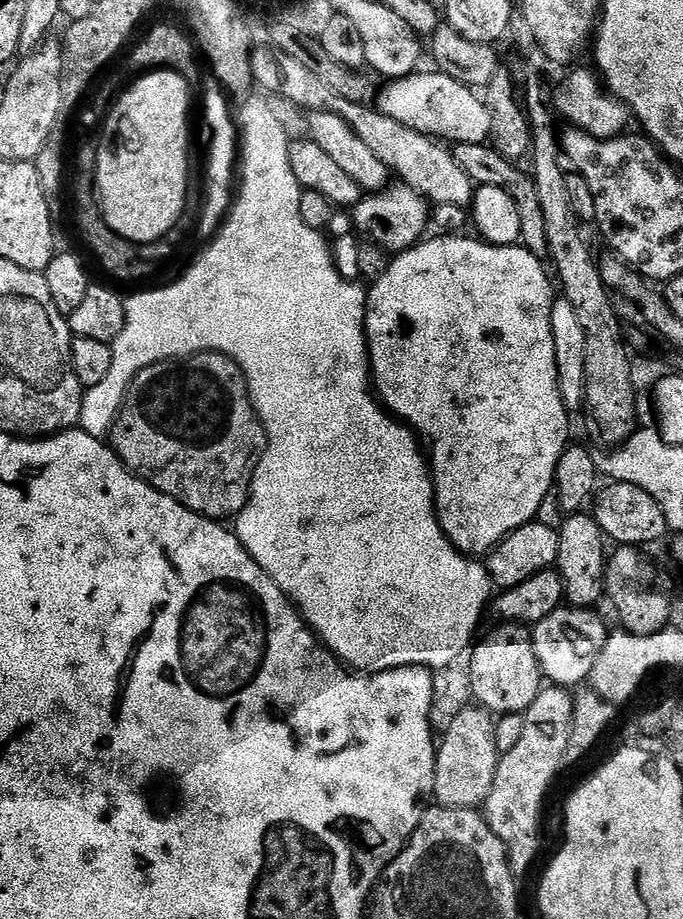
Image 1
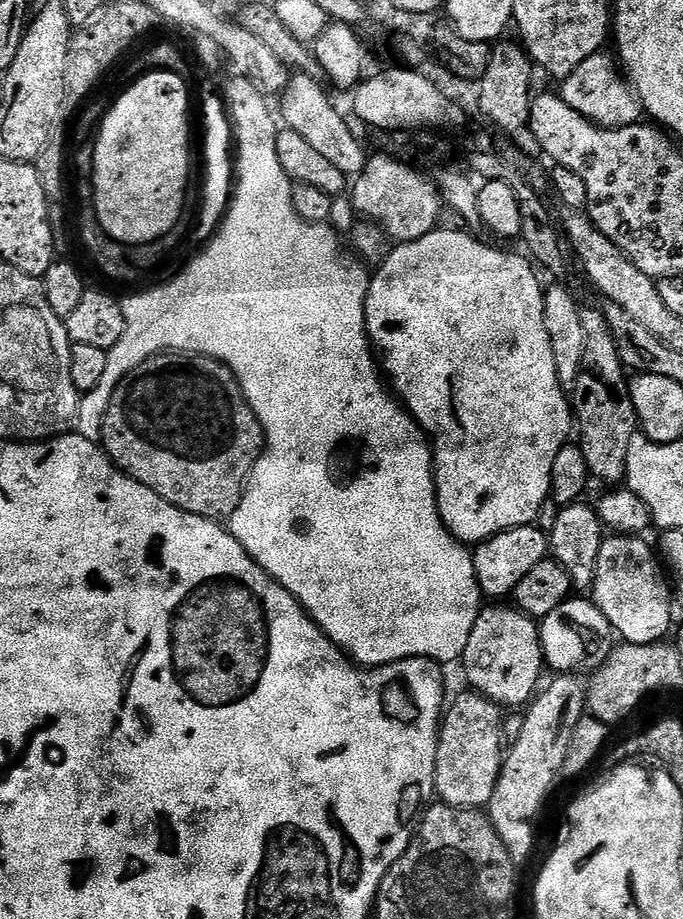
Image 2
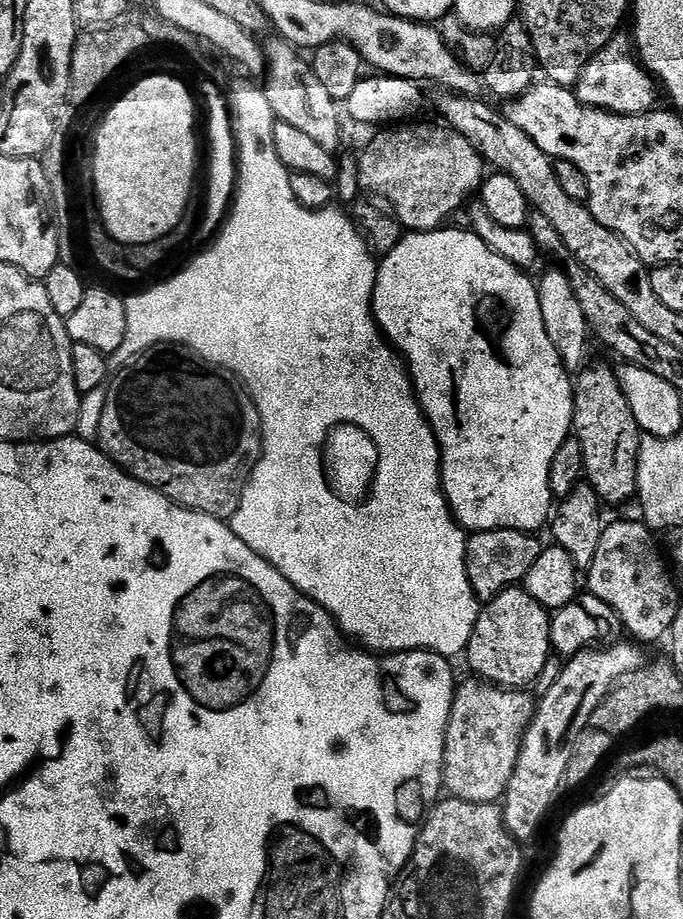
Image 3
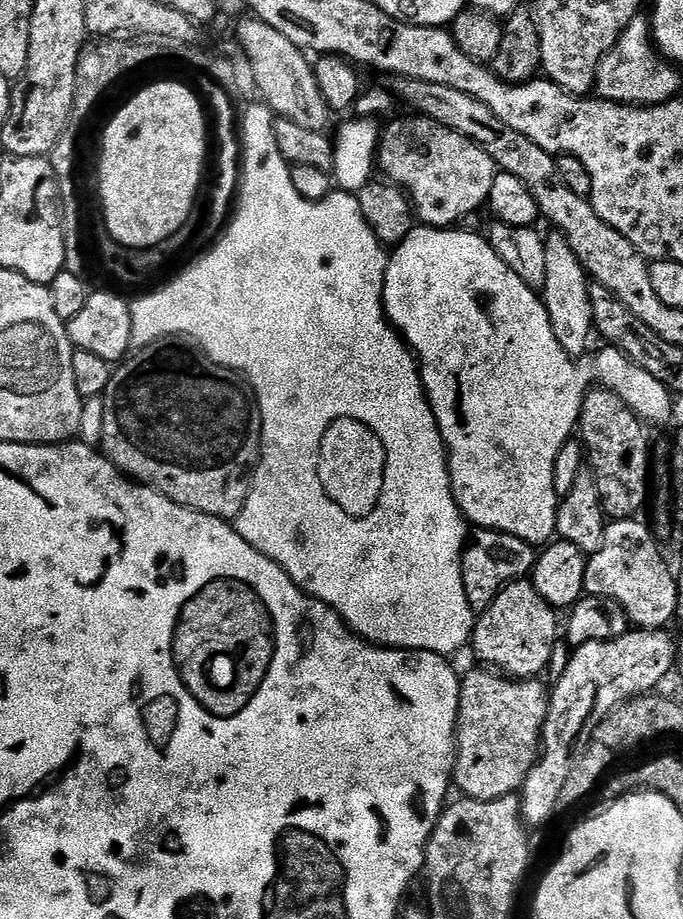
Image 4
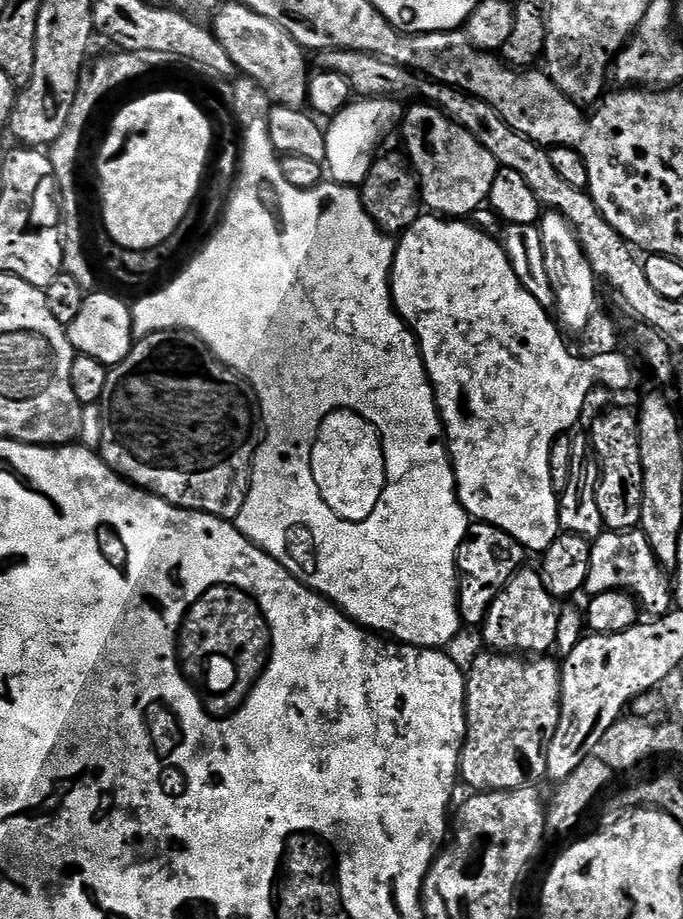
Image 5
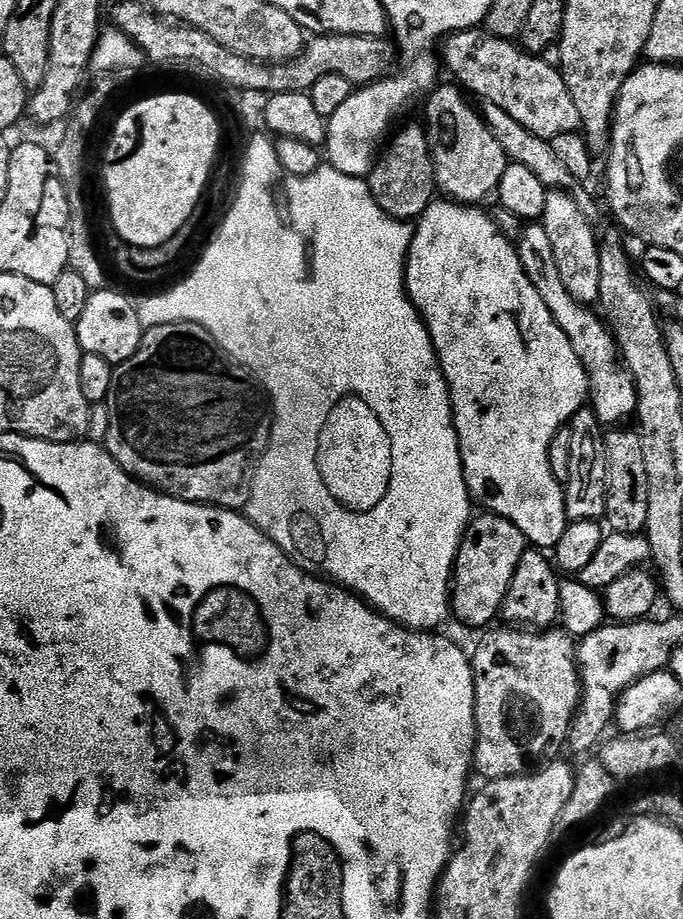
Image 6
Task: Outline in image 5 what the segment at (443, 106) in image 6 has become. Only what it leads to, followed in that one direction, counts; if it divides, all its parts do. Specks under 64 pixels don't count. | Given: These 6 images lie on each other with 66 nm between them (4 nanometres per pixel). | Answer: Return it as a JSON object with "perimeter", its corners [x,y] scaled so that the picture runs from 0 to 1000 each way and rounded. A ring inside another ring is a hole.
{"perimeter":[[[609,111],[605,118],[599,116],[593,121],[589,132],[590,144],[592,157],[597,160],[594,170],[603,185],[613,193],[619,225],[628,232],[652,237],[685,237],[694,229],[714,222],[714,212],[734,182],[726,177],[723,168],[717,168],[717,163],[712,163],[712,159],[706,159],[703,151],[688,141],[663,131],[649,118],[625,111]]]}

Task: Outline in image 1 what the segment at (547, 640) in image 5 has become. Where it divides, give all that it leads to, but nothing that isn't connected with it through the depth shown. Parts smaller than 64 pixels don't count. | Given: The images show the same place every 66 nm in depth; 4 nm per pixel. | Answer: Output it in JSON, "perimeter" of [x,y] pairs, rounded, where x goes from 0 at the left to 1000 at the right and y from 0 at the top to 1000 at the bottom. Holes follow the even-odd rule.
{"perimeter":[[[761,681],[738,682],[744,683],[732,683],[717,689],[703,702],[698,700],[684,715],[682,724],[682,743],[690,761],[710,775],[728,780],[750,779],[754,775],[755,778],[766,777],[794,751],[794,732],[775,689]]]}

